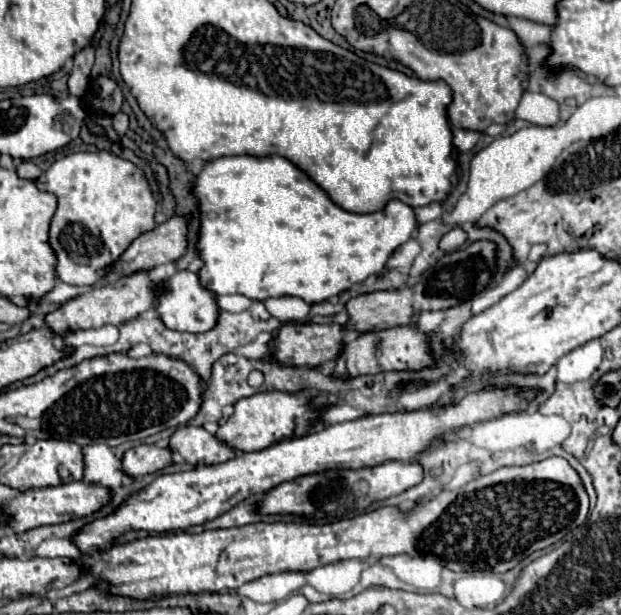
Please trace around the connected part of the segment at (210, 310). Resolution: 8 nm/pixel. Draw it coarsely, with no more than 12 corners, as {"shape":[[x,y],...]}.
{"shape":[[192,271],[156,283],[156,313],[174,331],[218,321],[214,293]]}

